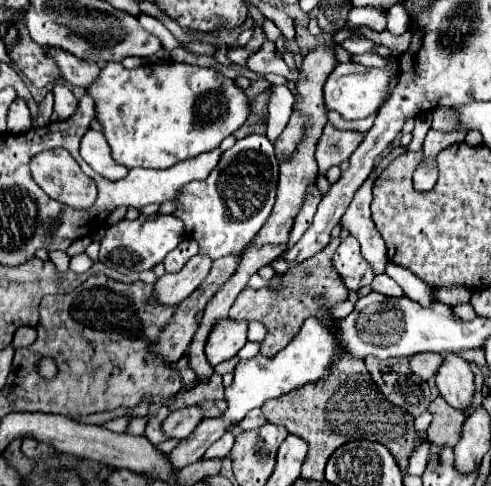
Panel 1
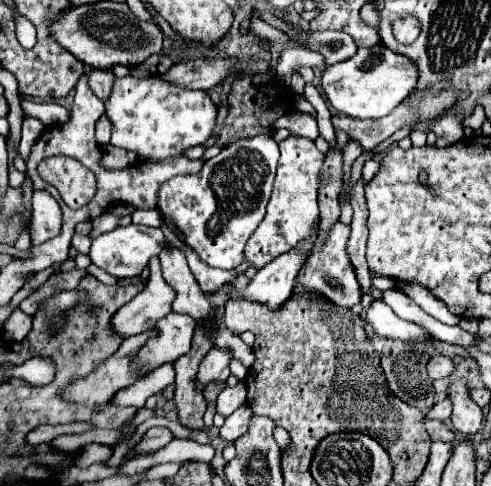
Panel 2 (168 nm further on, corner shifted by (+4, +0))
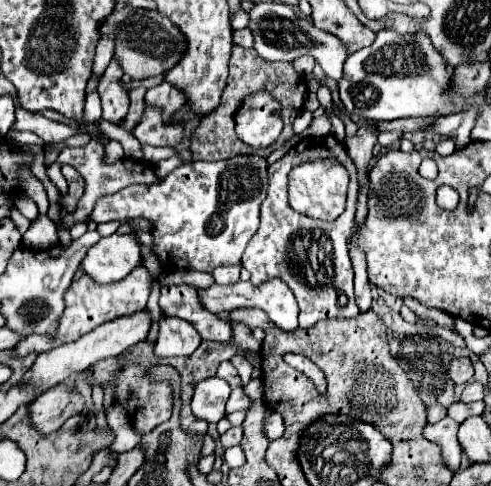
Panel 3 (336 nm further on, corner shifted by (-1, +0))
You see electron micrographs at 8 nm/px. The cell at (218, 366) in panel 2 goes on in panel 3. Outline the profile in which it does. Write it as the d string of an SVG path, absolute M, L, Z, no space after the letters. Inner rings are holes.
M210 376L194 388L192 396L192 412L196 418L206 422L218 422L224 418L224 404L230 396L230 386L224 378Z

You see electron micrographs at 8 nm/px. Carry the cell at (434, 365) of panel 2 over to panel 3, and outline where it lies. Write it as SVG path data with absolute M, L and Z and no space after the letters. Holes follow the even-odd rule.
M454 358L450 362L450 368L448 368L448 376L452 378L454 384L464 384L472 378L474 374L474 368L472 368L472 362L468 358Z

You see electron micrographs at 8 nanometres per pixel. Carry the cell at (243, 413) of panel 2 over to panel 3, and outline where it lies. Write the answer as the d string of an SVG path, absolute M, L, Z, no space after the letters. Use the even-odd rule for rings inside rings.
M234 426L230 428L226 434L220 436L220 442L224 448L230 448L230 446L238 446L242 440L242 426Z

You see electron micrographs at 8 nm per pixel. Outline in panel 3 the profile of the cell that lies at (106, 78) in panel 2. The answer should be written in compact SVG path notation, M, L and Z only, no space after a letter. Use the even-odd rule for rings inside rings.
M112 60L106 72L102 74L98 82L98 94L102 100L102 118L108 122L120 122L130 106L128 92L122 84L122 70L118 68L118 62Z

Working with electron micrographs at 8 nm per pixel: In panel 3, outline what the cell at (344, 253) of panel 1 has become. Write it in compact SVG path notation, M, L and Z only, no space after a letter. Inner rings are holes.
M332 136L300 140L300 144L296 144L284 158L280 158L270 166L270 184L268 184L268 196L262 202L260 228L246 246L246 252L242 256L242 266L250 270L252 284L260 284L272 276L278 276L290 286L300 306L300 328L310 328L324 318L354 318L360 314L360 308L354 298L354 272L346 246L352 228L356 224L354 222L356 194L358 194L356 168L350 156L346 156L346 146ZM320 158L332 158L338 160L340 164L346 164L350 176L346 210L332 222L314 220L306 214L296 214L288 204L288 172L292 170L292 166L314 162Z

